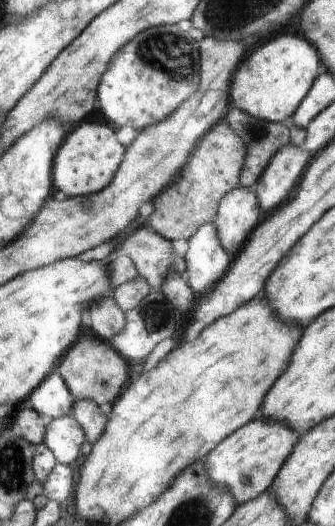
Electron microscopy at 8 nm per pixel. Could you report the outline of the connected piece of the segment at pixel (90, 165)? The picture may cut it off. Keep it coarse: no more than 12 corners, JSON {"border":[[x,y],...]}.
{"border":[[109,125],[70,129],[55,185],[71,197],[107,189],[125,159]]}

